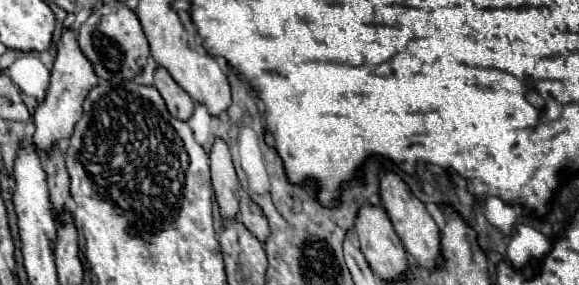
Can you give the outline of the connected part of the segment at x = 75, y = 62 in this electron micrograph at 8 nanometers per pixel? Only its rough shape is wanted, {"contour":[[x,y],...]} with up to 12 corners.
{"contour":[[73,28],[57,42],[51,84],[35,110],[33,142],[73,134],[99,78]]}

